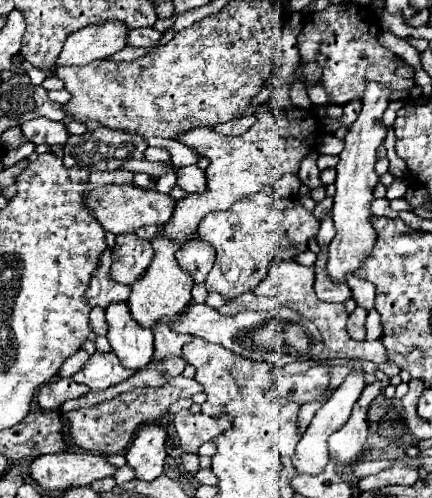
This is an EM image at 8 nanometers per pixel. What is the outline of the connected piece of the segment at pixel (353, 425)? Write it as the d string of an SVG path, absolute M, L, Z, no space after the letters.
M388 378L378 380L374 384L368 384L364 388L364 392L360 394L358 402L352 408L352 416L350 420L328 438L328 448L330 448L330 456L336 458L338 464L350 464L356 460L356 456L360 454L366 436L368 436L368 408L372 404L372 400L378 398L378 394L390 384Z

